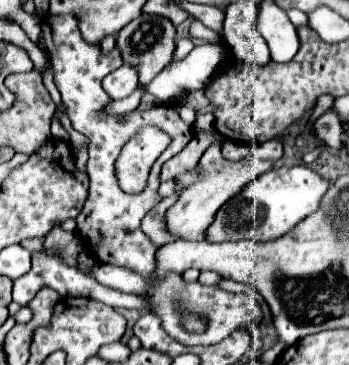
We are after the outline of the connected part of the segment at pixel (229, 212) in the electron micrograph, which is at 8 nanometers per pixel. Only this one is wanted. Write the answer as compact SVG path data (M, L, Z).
M281 166L273 168L257 180L251 180L243 192L233 196L225 208L219 208L215 222L207 230L211 242L225 240L253 240L269 242L291 232L301 220L319 210L321 198L329 190L329 182L313 172L309 166Z

